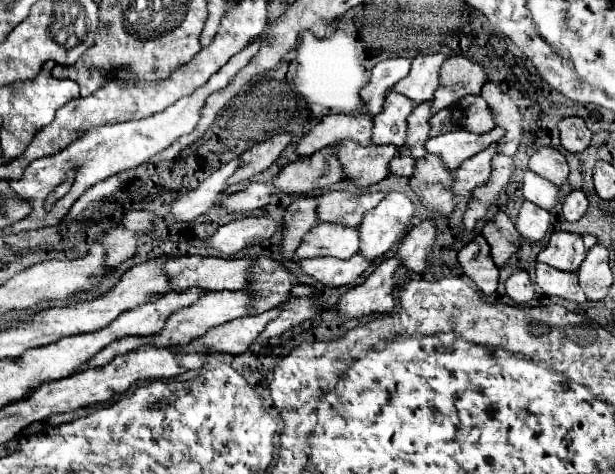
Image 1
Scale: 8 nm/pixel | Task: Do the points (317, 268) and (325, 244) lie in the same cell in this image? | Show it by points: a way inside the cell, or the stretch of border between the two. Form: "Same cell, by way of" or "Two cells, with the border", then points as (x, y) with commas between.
Two cells, with the border (298, 260), (317, 257), (336, 257), (337, 259), (345, 260), (350, 259), (353, 255), (358, 254)

